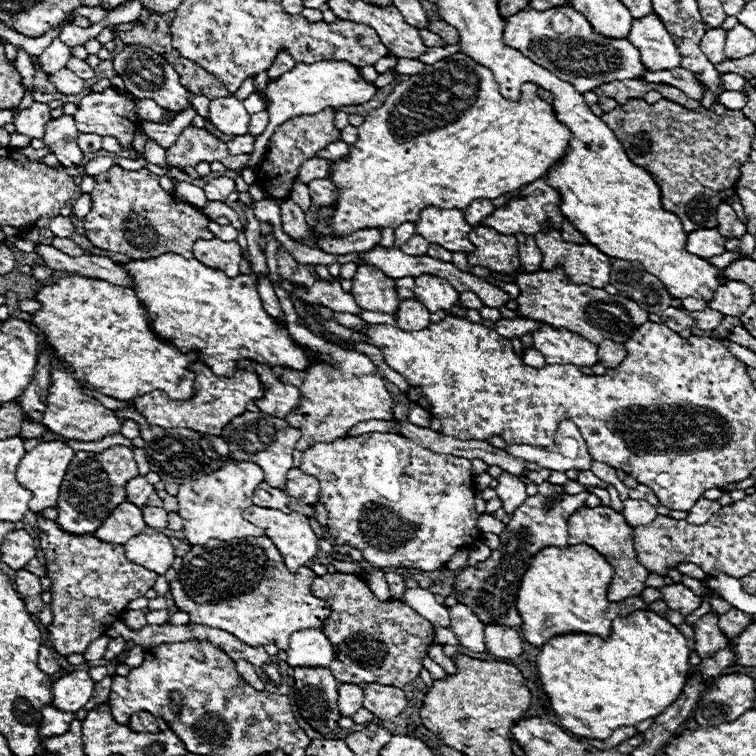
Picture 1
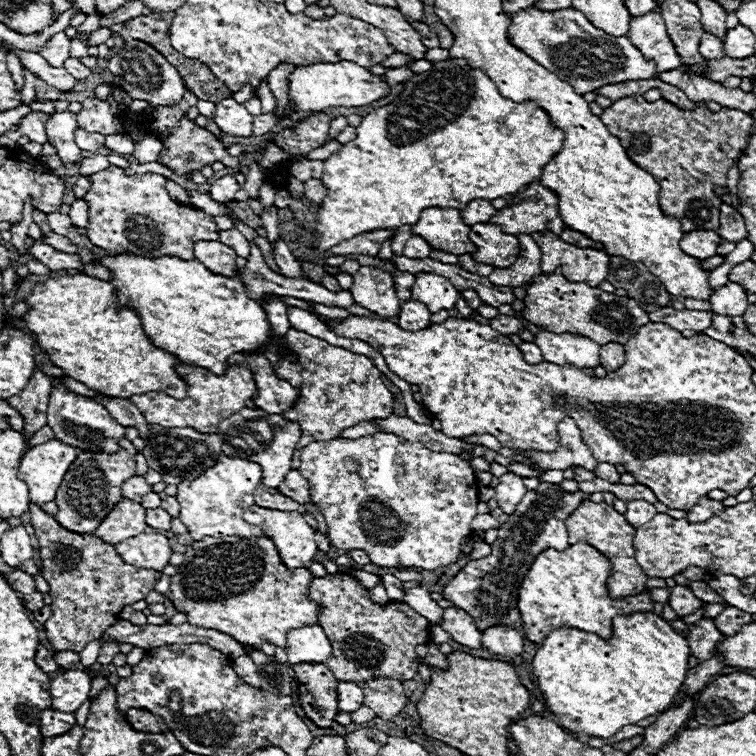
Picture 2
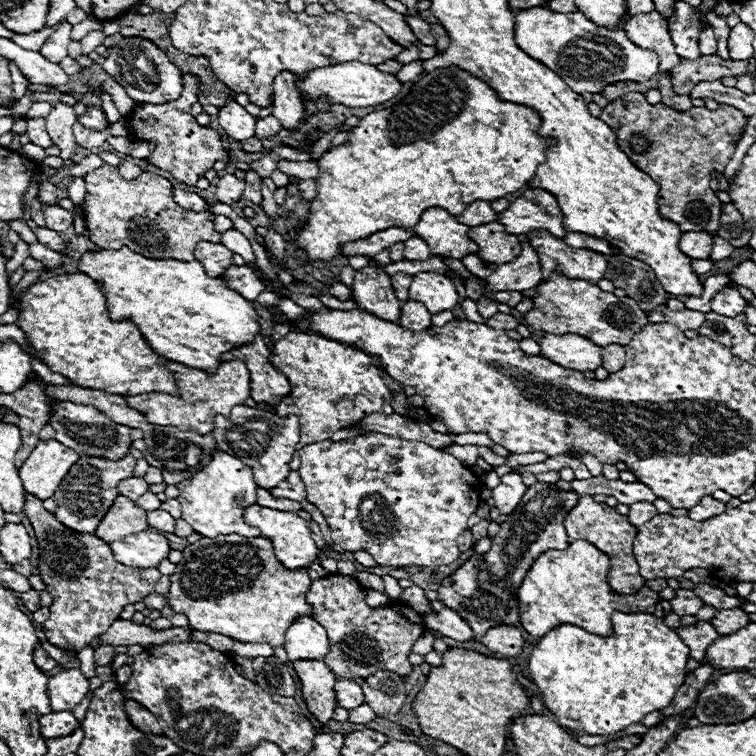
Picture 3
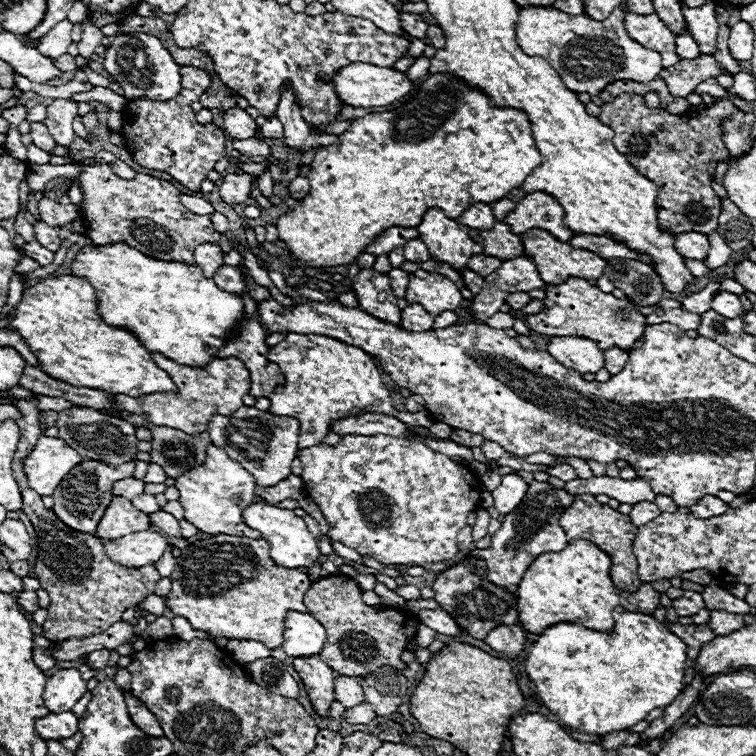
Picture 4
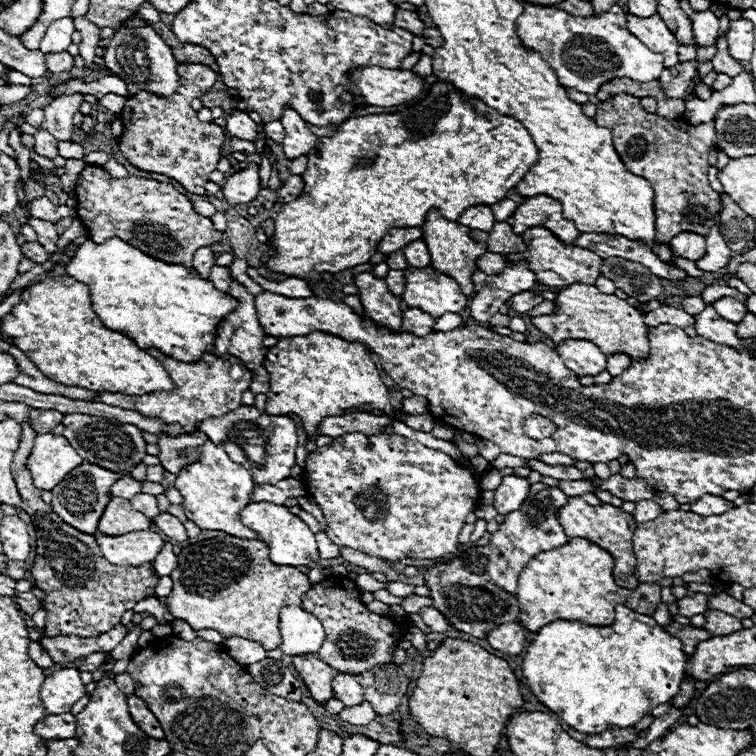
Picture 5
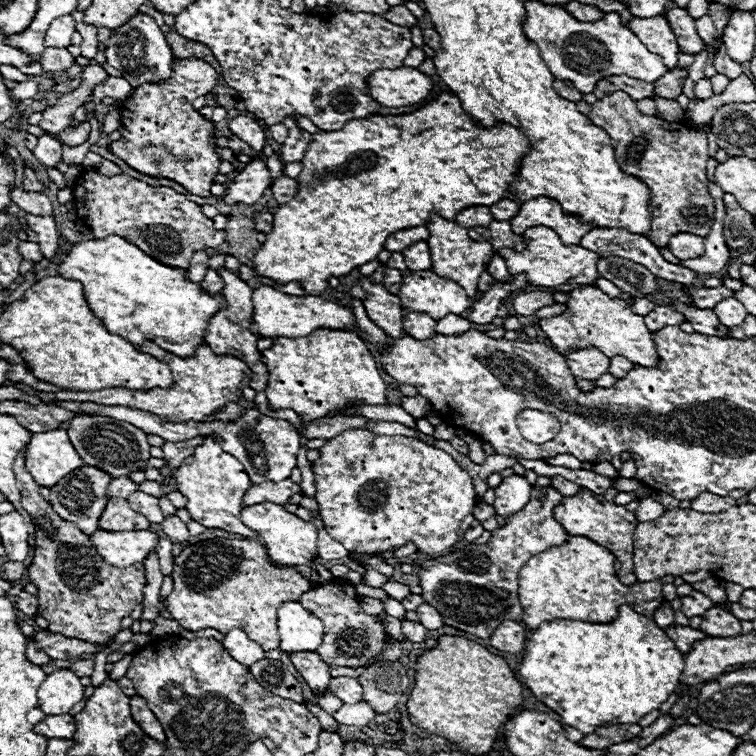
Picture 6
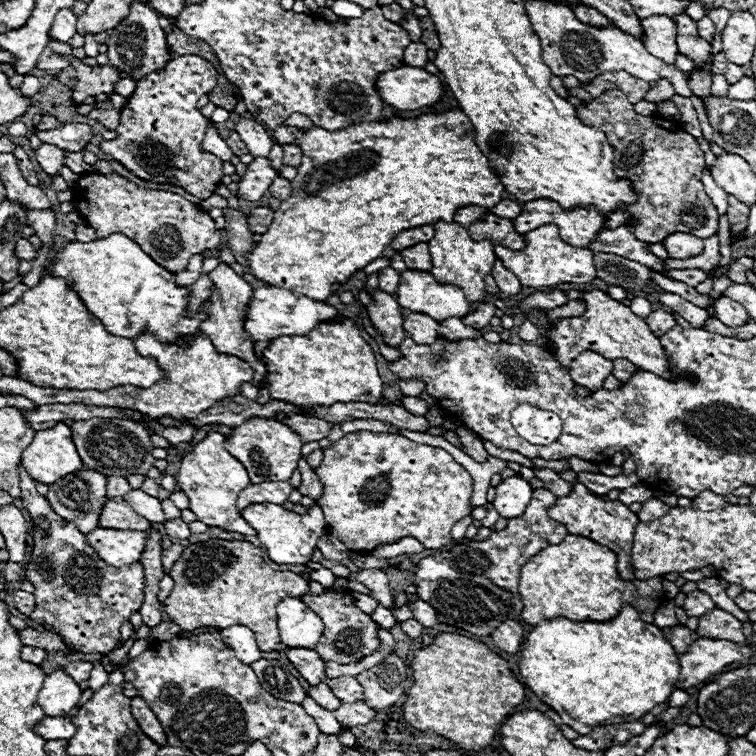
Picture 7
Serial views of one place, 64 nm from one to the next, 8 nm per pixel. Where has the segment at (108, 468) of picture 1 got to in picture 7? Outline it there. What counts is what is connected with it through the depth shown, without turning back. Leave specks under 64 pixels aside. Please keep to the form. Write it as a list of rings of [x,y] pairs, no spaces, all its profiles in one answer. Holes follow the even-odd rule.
[[[88,470],[72,472],[72,476],[64,476],[64,480],[56,480],[56,484],[48,486],[46,498],[56,514],[60,514],[68,522],[74,522],[80,528],[80,532],[88,534],[98,526],[100,512],[108,500],[106,498],[106,476],[100,476],[100,472],[88,472]]]

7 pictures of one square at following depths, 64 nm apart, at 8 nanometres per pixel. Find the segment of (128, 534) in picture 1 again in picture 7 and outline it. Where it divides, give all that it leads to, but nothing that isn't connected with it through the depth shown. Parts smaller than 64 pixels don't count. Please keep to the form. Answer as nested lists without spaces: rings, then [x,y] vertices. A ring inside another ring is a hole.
[[[110,498],[102,508],[98,526],[112,530],[148,530],[150,522],[136,514],[124,498]]]

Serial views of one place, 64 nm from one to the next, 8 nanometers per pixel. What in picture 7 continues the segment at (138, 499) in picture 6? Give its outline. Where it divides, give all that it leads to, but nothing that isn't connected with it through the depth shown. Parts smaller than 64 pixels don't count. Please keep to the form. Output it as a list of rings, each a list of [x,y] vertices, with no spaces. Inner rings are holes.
[[[132,490],[132,492],[128,492],[128,496],[124,496],[124,500],[128,502],[128,506],[136,512],[136,514],[140,514],[140,516],[144,516],[146,520],[150,520],[150,522],[164,522],[166,518],[164,518],[164,512],[162,512],[162,508],[160,508],[160,500],[158,498],[154,498],[154,496],[150,496],[150,494],[146,494],[146,492],[142,492],[142,490]]]

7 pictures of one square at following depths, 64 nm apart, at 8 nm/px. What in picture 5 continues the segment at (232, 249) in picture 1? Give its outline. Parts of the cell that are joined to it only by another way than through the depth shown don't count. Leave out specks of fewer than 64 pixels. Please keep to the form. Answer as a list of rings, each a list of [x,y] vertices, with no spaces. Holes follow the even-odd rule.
[[[204,246],[204,248],[196,250],[196,254],[194,254],[194,268],[198,270],[198,274],[202,278],[210,276],[212,268],[216,266],[214,262],[216,262],[216,254],[214,254],[214,250],[210,246]]]

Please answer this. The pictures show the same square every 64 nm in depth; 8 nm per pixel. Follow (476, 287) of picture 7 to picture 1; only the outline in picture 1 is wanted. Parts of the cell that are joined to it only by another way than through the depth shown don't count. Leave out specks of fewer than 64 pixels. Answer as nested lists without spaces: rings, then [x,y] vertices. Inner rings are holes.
[[[428,206],[420,212],[420,220],[416,222],[416,234],[424,236],[430,244],[440,244],[450,252],[474,252],[476,248],[470,244],[468,234],[472,226],[466,222],[464,212],[456,208],[436,208]]]

